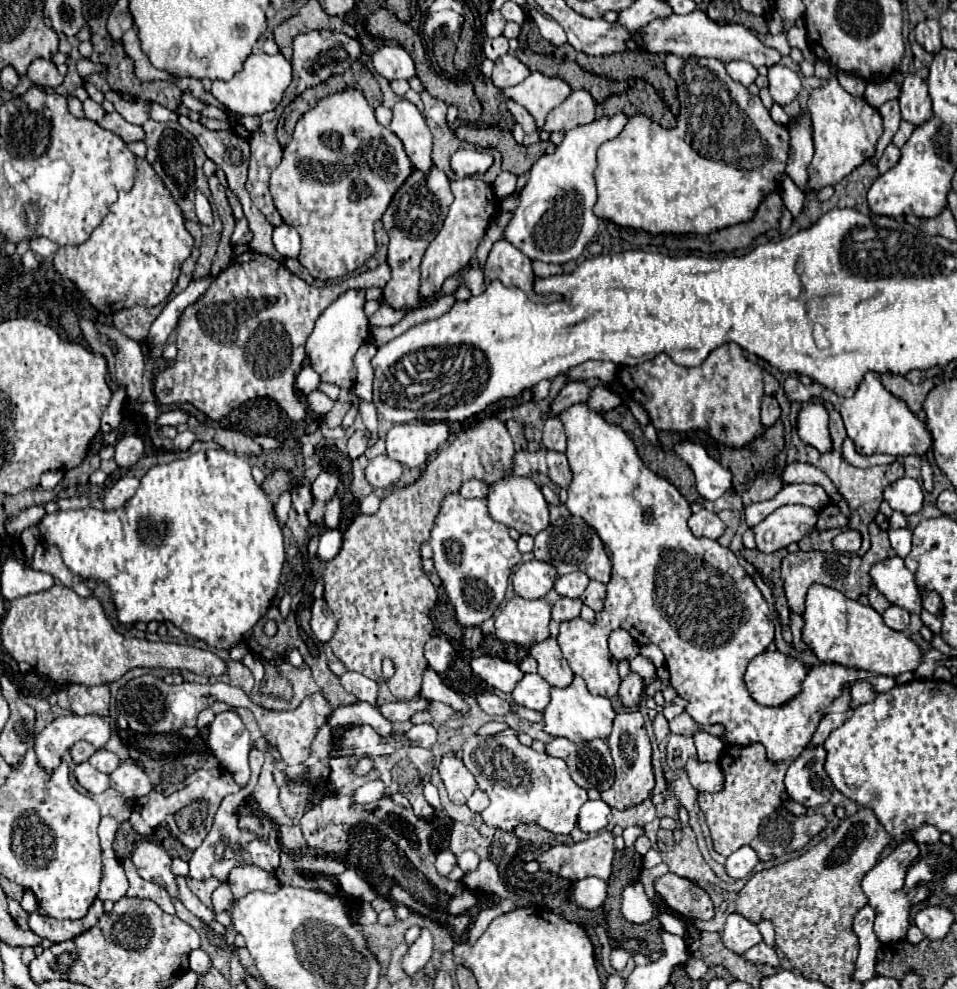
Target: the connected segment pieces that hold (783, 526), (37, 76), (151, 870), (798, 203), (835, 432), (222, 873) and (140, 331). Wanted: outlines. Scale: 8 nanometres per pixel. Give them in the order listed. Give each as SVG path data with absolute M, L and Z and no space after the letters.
M781 506L765 520L753 526L757 550L771 554L787 548L791 542L799 542L815 528L817 512L809 506Z
M39 58L39 60L35 60L31 66L29 66L29 70L27 70L27 76L29 76L29 80L33 82L33 84L37 84L37 86L41 86L41 88L57 88L57 86L61 86L61 74L57 72L57 68L55 68L55 64L51 62L51 60L43 60L43 58Z
M147 838L133 842L131 862L135 864L141 878L163 886L171 898L177 896L175 876L171 872L171 856L161 846L161 842L153 842Z
M787 173L781 184L780 194L785 207L790 211L793 219L796 219L802 210L805 196Z
M823 402L823 406L825 406L827 412L829 412L829 428L831 428L831 440L833 440L831 452L829 452L829 454L819 454L815 448L803 444L803 442L797 438L797 432L793 432L791 442L789 442L789 446L787 446L789 452L787 452L785 464L779 466L779 468L771 466L771 468L767 468L765 472L769 472L769 474L781 474L781 470L783 470L787 464L801 462L801 460L807 462L807 464L813 464L813 466L821 468L821 470L829 476L829 480L835 484L837 492L845 498L845 502L849 504L851 512L863 512L863 520L861 520L861 522L855 520L853 528L857 528L863 536L869 536L869 534L867 534L867 524L869 524L869 522L875 518L875 514L879 512L879 504L883 502L883 488L885 488L887 484L891 484L893 480L897 480L897 478L903 476L903 464L901 464L901 462L893 462L893 464L887 464L887 466L873 466L873 468L867 468L867 470L851 466L851 464L843 458L843 452L841 452L843 442L845 442L845 428L843 428L841 414L833 408L831 402Z
M252 749L249 753L249 765L251 765L251 775L249 784L245 788L241 788L239 792L235 794L229 794L223 798L217 814L215 814L215 822L213 822L213 828L209 830L207 838L203 840L203 844L193 852L191 860L189 860L189 876L195 878L195 880L205 880L205 878L219 878L219 880L227 880L227 874L229 870L239 864L239 862L245 862L245 864L253 864L253 866L259 866L267 872L275 872L279 868L279 852L275 852L269 842L267 842L267 836L257 836L253 834L251 830L243 830L239 828L239 804L245 800L245 796L251 796L255 784L258 782L258 778L261 772L263 763L265 762L265 756L263 752Z
M163 304L153 306L153 308L133 306L129 310L121 310L121 312L113 314L113 326L117 330L121 330L123 334L127 334L131 340L143 342L149 334L153 320L161 314L161 310L163 310Z

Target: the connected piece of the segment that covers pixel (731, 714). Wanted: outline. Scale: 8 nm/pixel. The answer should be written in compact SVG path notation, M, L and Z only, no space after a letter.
M585 402L573 404L565 412L561 412L559 420L565 426L567 460L573 472L565 506L573 516L581 516L597 530L613 564L611 580L607 584L605 608L597 614L595 626L591 626L583 618L575 618L563 622L557 636L565 660L569 662L571 670L585 680L591 694L599 694L605 698L617 696L621 678L613 678L613 656L607 648L607 636L615 628L625 628L639 644L643 638L643 642L657 644L663 650L665 666L671 672L671 684L675 692L687 702L685 712L697 724L721 724L727 730L727 738L723 738L723 744L745 746L759 742L765 746L771 762L787 762L789 766L809 744L813 730L817 728L819 712L825 710L831 700L841 694L841 688L847 682L853 684L857 678L861 678L871 682L877 692L887 692L895 686L895 678L891 676L875 676L871 672L845 668L839 664L821 664L811 666L807 678L803 680L801 694L783 704L783 708L757 704L747 692L743 676L747 664L755 656L765 652L767 646L773 642L775 620L769 604L761 596L751 576L745 572L745 568L739 564L737 556L729 548L723 548L719 542L709 538L695 538L689 532L689 502L671 482L657 476L643 464L633 440L625 434L623 428L605 422L605 418L599 412L593 412Z

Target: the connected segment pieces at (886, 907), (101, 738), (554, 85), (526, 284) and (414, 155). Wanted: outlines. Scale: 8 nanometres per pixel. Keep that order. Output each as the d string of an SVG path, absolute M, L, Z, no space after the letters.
M907 840L905 844L899 844L887 858L879 860L863 878L861 888L869 900L869 906L873 910L877 910L881 916L875 916L875 936L879 938L879 942L889 944L889 942L897 942L903 940L909 928L909 908L919 902L925 900L929 896L927 886L915 886L913 890L903 890L905 888L905 872L907 866L911 866L917 860L919 848L913 840Z
M59 716L45 726L43 732L35 734L33 750L39 758L39 764L51 772L65 750L79 740L91 742L95 748L103 748L111 738L115 726L111 716Z
M533 72L521 84L503 90L505 96L511 96L511 100L521 104L535 118L537 132L543 130L545 116L549 116L557 104L565 102L569 98L569 92L573 92L571 86L561 78L547 78L541 72Z
M505 240L493 244L485 264L485 284L491 284L493 280L499 280L505 286L517 286L523 292L527 292L531 300L537 300L541 304L551 304L553 300L561 300L561 296L557 294L541 296L533 292L533 284L537 276L533 272L531 258L527 258L521 250L517 250Z
M399 100L393 106L393 118L389 130L403 142L405 152L415 168L429 174L431 168L431 132L425 124L425 116L413 102Z

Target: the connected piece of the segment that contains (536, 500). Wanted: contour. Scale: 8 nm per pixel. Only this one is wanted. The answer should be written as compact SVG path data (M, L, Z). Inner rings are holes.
M509 476L489 486L489 514L493 520L505 524L507 528L515 528L519 534L537 536L537 532L543 532L549 528L549 504L543 498L541 488L533 478L521 478L521 476Z

